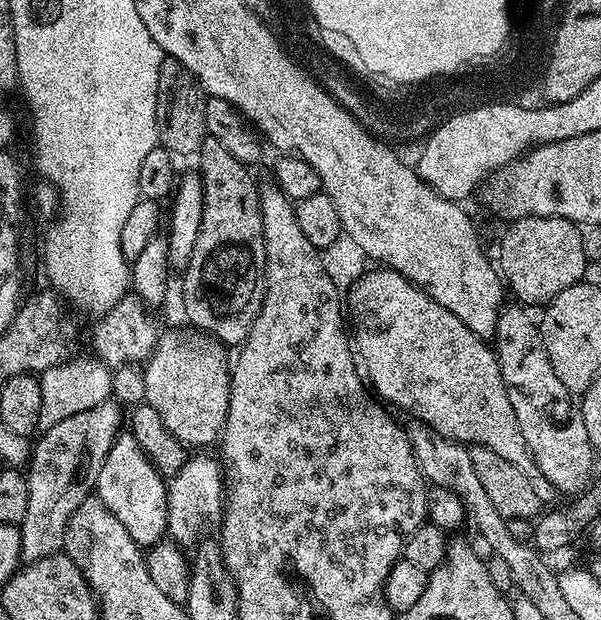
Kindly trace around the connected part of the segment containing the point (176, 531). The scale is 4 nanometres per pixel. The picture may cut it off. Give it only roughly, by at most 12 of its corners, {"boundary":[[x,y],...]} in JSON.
{"boundary":[[191,455],[166,485],[166,527],[193,545],[221,517],[224,469]]}

